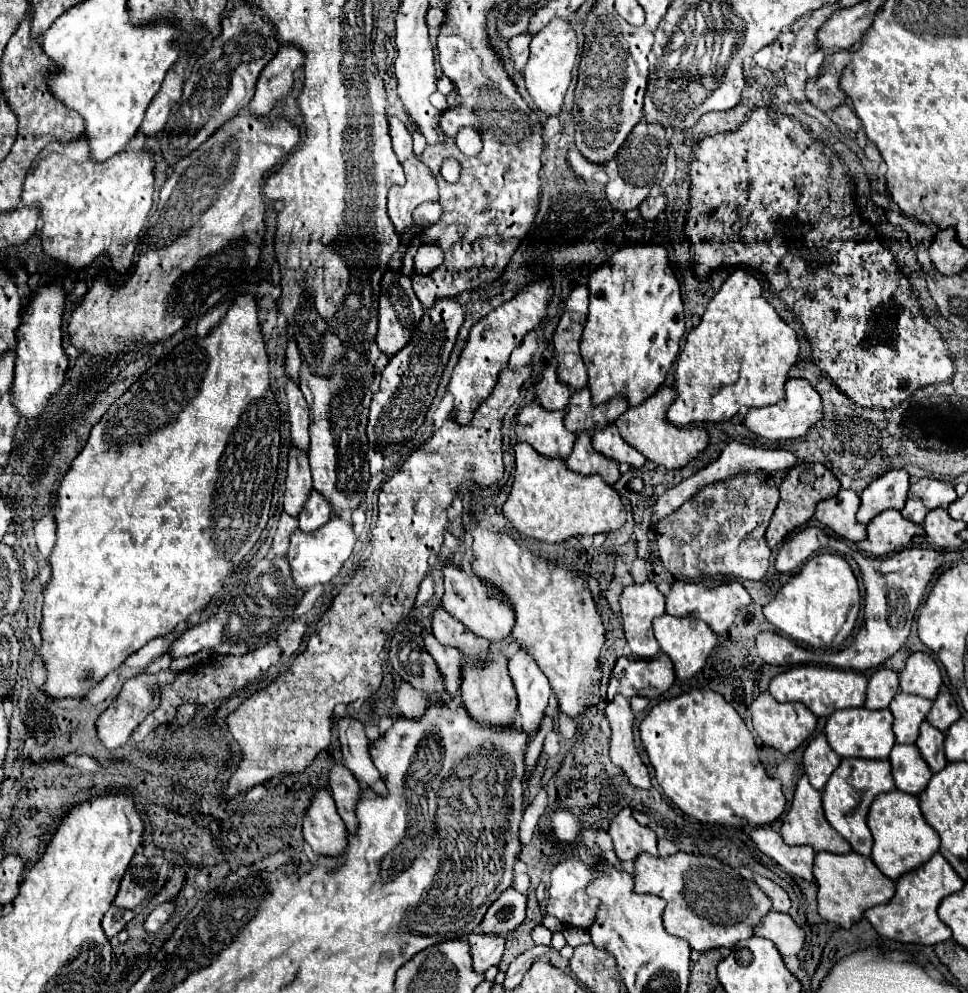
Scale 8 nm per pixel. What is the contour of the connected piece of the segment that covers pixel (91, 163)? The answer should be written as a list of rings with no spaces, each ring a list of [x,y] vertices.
[[[81,137],[77,141],[67,141],[67,143],[63,143],[63,141],[49,143],[35,157],[35,161],[27,173],[25,189],[21,195],[25,207],[41,209],[43,251],[49,257],[67,261],[73,269],[83,269],[97,255],[105,253],[115,261],[113,263],[115,269],[125,273],[127,265],[121,263],[121,255],[141,235],[141,231],[147,223],[147,215],[153,205],[153,181],[155,181],[153,169],[155,169],[155,157],[153,157],[153,151],[149,151],[149,149],[139,149],[139,151],[123,149],[121,153],[113,155],[107,161],[95,161],[91,157],[89,141],[85,137]]]

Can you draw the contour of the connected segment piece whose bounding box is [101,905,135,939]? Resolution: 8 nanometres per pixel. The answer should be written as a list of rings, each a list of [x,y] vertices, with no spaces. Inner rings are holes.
[[[111,905],[109,911],[107,911],[105,917],[103,917],[103,923],[101,923],[105,935],[107,935],[109,939],[113,939],[121,929],[125,929],[125,925],[127,925],[133,917],[135,917],[135,911],[131,911],[131,909],[121,909],[121,907],[117,907],[117,905]]]

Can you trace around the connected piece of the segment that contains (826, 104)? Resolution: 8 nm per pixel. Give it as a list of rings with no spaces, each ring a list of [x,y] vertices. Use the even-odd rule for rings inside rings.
[[[853,49],[851,51],[837,51],[833,55],[829,55],[823,61],[821,71],[813,79],[807,81],[805,95],[821,111],[833,111],[845,103],[847,95],[839,87],[839,77],[841,77],[845,65],[851,61],[851,55],[853,55]]]

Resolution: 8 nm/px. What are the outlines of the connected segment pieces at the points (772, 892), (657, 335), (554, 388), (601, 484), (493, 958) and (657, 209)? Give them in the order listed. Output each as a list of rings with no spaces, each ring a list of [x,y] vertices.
[[[755,875],[753,879],[755,879],[755,883],[769,895],[769,899],[773,901],[773,909],[775,909],[775,911],[787,913],[787,911],[791,909],[791,899],[789,899],[789,895],[787,895],[777,883],[773,883],[771,879],[765,879],[765,877],[761,877],[761,875]]]
[[[629,245],[589,275],[589,315],[581,337],[581,357],[589,373],[593,403],[625,395],[629,405],[651,397],[665,381],[679,353],[685,315],[679,281],[663,245]]]
[[[549,365],[543,373],[543,379],[539,381],[539,385],[535,387],[535,393],[541,401],[541,405],[547,409],[547,411],[555,411],[555,409],[565,409],[567,403],[569,403],[569,397],[571,397],[571,391],[569,391],[569,385],[561,383],[557,379],[557,367],[555,365]]]
[[[529,443],[515,445],[515,477],[503,515],[511,525],[537,541],[563,543],[577,535],[597,535],[619,529],[625,509],[619,493],[595,475],[573,473],[561,457],[543,457]]]
[[[471,933],[467,937],[471,945],[471,957],[473,957],[473,967],[477,971],[487,971],[491,965],[497,965],[503,949],[505,949],[505,939],[501,935],[485,935],[485,933]]]
[[[659,195],[659,197],[647,197],[647,199],[639,205],[641,217],[647,219],[647,221],[653,221],[653,219],[657,219],[657,217],[663,213],[665,205],[667,205],[665,195]]]

